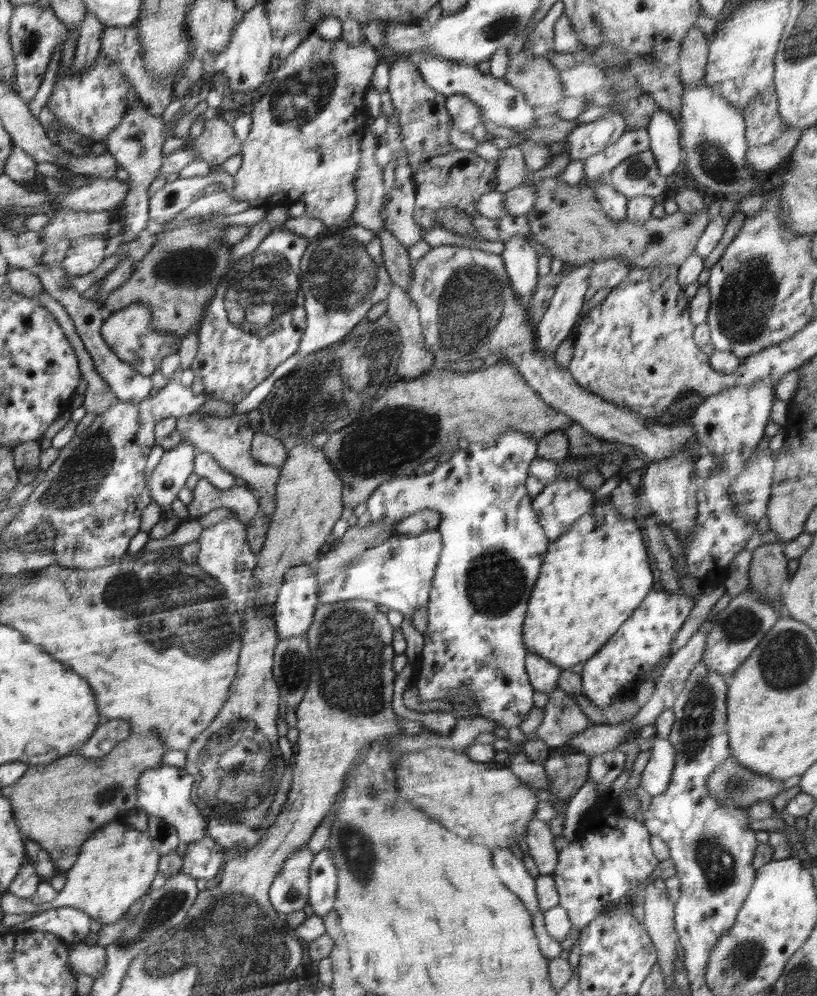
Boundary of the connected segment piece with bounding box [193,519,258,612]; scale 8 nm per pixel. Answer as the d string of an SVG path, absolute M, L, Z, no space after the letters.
M237 519L224 520L215 526L204 529L196 542L200 543L200 550L193 559L219 585L222 597L234 602L236 612L241 612L244 608L244 602L250 594L252 575L258 562L258 555L250 550L250 546L246 542L245 526Z

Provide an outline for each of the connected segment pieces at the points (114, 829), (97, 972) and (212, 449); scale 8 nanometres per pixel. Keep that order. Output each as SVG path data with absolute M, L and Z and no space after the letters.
M113 821L84 842L82 850L84 852L80 853L75 865L63 872L66 876L64 888L58 891L58 896L46 908L71 906L86 912L102 926L115 923L118 918L125 916L124 912L138 898L150 890L158 874L160 856L154 840L146 830L139 831L126 822Z
M70 944L70 964L77 975L91 975L95 980L102 975L106 967L106 954L102 946Z
M194 412L178 421L175 428L178 429L182 440L185 438L184 442L202 452L209 452L220 468L244 479L249 485L246 488L258 498L259 511L265 514L270 523L276 507L275 489L281 468L264 466L251 460L251 442L256 432L248 425L246 413L218 418L212 414Z

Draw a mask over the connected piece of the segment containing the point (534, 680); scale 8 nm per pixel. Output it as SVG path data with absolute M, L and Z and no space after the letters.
M527 652L525 669L530 684L536 692L544 692L544 694L550 695L556 688L559 688L558 678L560 678L562 668L552 664L546 658L542 658L536 653Z

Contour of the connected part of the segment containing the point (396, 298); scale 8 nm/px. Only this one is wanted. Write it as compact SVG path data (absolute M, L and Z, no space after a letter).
M392 284L386 298L386 312L402 335L402 350L396 373L402 379L415 379L434 367L434 355L424 346L423 328L418 307L400 286Z

